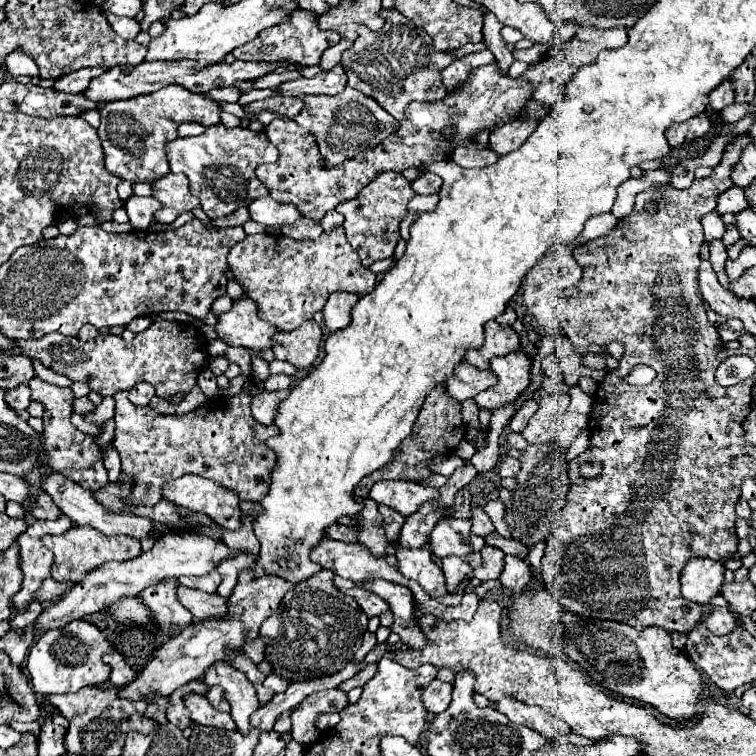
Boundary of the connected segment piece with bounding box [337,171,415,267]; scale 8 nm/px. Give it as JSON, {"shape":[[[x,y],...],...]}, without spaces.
{"shape":[[[381,173],[377,175],[365,189],[361,189],[361,195],[357,199],[349,199],[337,207],[339,213],[345,215],[345,235],[351,247],[357,251],[361,263],[369,267],[371,263],[393,257],[395,245],[399,241],[399,223],[405,219],[407,203],[415,195],[411,183],[401,173]]]}

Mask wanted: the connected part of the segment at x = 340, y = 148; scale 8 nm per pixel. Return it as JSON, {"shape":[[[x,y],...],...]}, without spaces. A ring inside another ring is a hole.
{"shape":[[[349,85],[341,95],[303,95],[305,107],[301,109],[301,115],[293,119],[301,127],[309,129],[317,141],[319,151],[325,161],[325,165],[341,165],[345,159],[353,159],[355,155],[365,153],[373,147],[379,147],[385,137],[389,137],[397,129],[397,119],[391,117],[373,97],[367,97],[365,93],[351,89]]]}

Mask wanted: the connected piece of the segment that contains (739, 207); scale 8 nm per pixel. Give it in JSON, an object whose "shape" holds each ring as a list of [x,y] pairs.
{"shape":[[[731,187],[729,191],[723,191],[719,195],[715,211],[723,215],[723,213],[739,213],[739,211],[743,211],[747,207],[749,207],[749,203],[747,203],[747,199],[743,195],[743,189],[741,187]]]}

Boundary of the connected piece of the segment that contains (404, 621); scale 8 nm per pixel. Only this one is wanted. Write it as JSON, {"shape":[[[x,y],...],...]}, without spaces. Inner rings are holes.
{"shape":[[[367,581],[361,585],[363,589],[373,589],[379,597],[383,597],[395,615],[395,623],[391,629],[401,637],[403,645],[409,649],[425,647],[427,639],[425,633],[421,631],[417,617],[415,617],[415,607],[413,607],[413,595],[407,587],[389,583],[389,581]]]}

